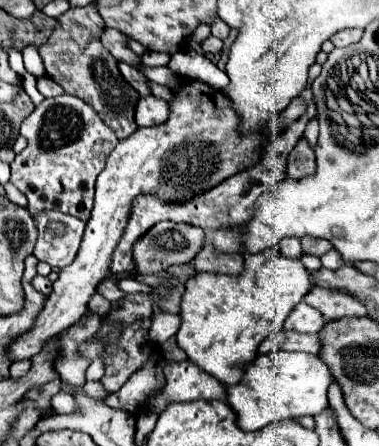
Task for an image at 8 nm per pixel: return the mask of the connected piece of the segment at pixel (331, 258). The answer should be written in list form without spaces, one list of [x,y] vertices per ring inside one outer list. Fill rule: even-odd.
[[[331,249],[329,253],[325,253],[325,255],[321,257],[321,263],[323,263],[323,267],[327,267],[327,269],[337,269],[337,267],[341,267],[345,261],[337,255],[335,249]]]

